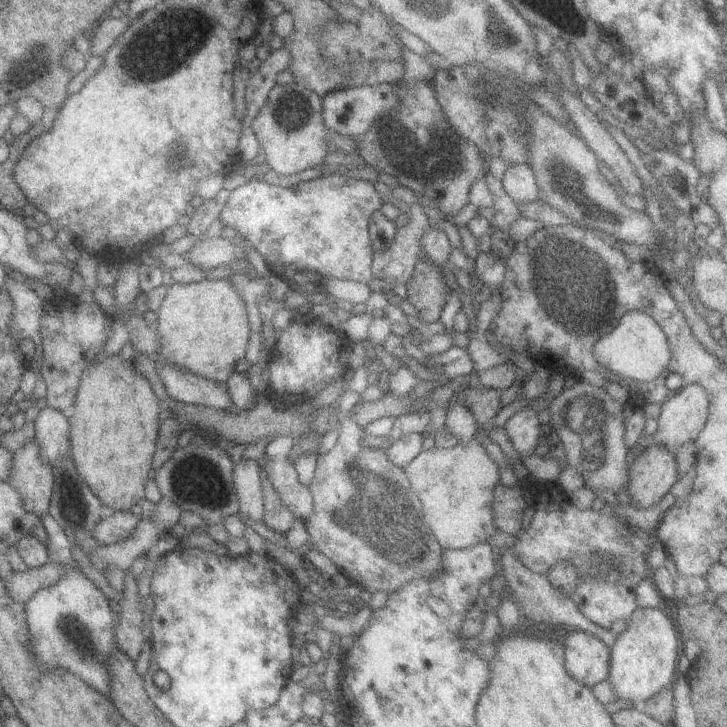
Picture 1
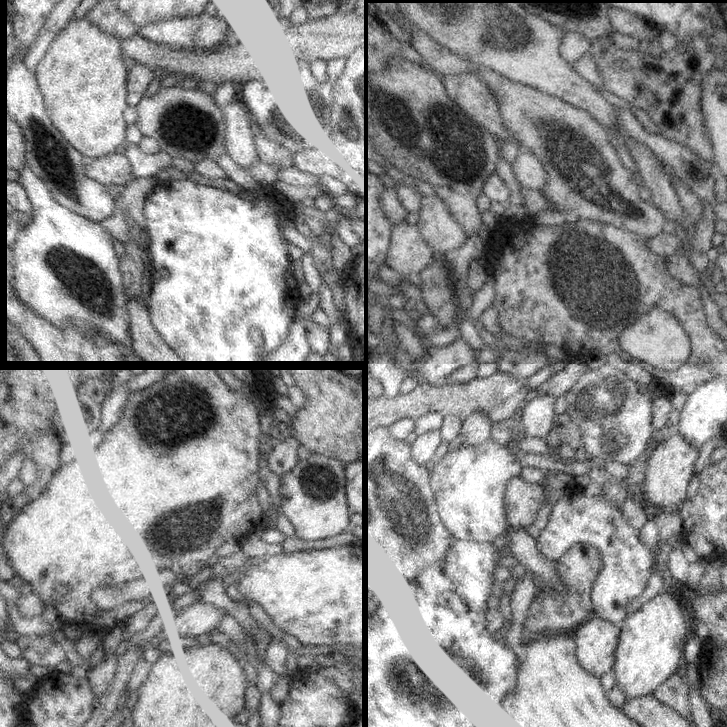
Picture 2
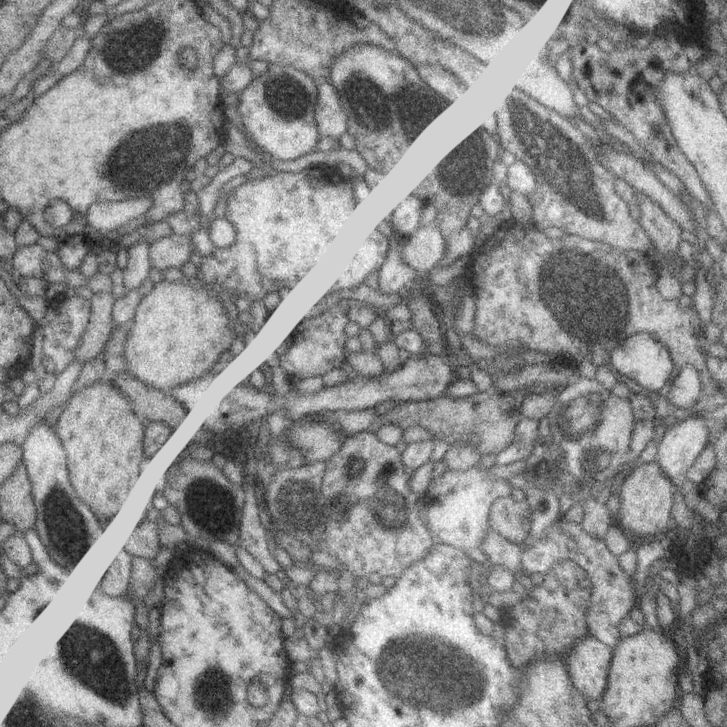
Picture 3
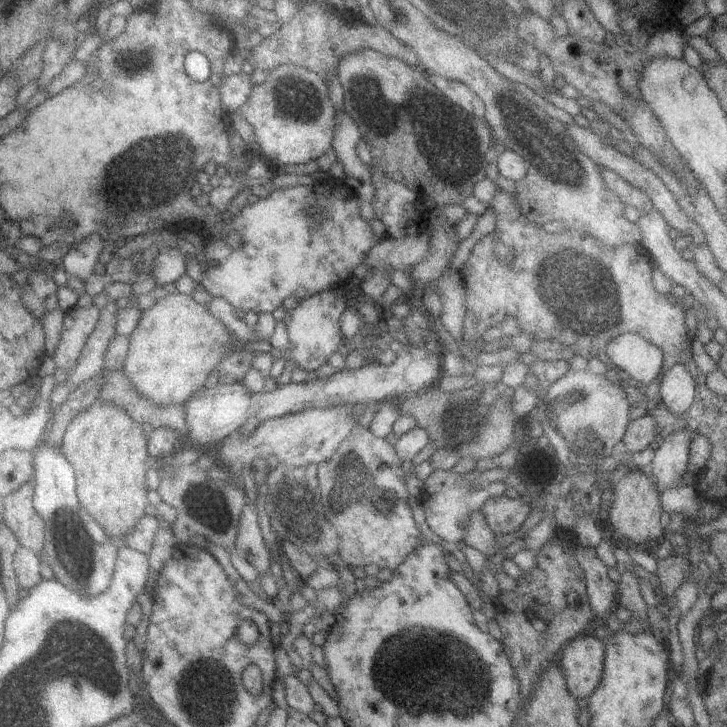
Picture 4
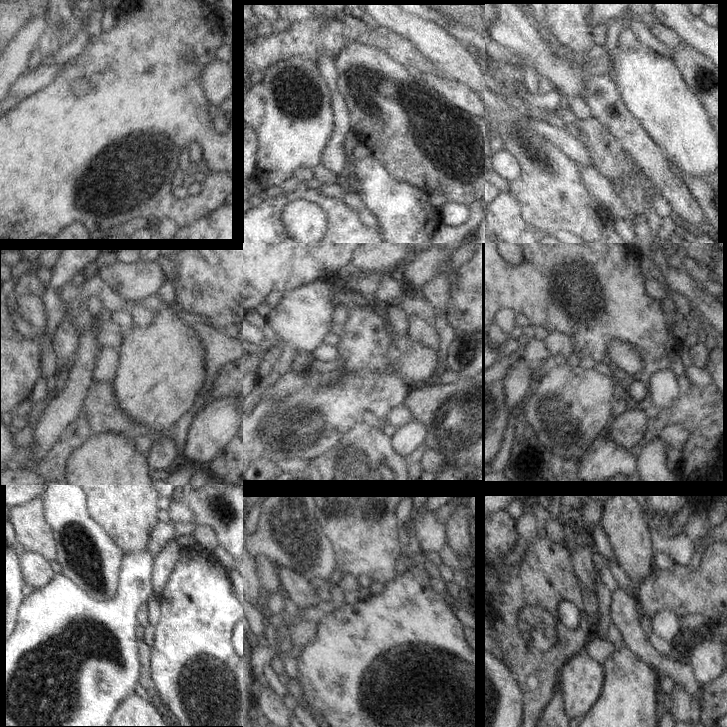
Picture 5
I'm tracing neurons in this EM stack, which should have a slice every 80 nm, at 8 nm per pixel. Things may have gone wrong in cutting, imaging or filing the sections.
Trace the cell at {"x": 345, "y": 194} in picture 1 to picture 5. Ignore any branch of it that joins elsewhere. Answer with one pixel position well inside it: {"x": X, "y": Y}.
{"x": 231, "y": 276}

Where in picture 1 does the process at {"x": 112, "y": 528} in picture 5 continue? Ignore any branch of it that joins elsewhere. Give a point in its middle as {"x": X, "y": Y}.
{"x": 112, "y": 436}

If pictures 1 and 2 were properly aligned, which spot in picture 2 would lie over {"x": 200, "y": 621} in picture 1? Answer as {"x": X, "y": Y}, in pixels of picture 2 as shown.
{"x": 201, "y": 247}

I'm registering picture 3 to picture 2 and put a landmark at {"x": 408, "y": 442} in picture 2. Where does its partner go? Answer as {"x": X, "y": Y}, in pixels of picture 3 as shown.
{"x": 395, "y": 449}

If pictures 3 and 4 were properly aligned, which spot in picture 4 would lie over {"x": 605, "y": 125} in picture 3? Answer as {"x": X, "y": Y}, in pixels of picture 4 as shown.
{"x": 600, "y": 121}

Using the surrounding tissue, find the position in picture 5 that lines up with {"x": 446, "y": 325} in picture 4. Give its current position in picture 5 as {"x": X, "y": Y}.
{"x": 452, "y": 317}

